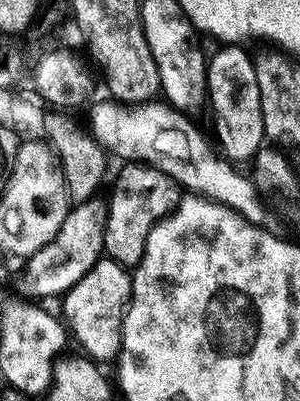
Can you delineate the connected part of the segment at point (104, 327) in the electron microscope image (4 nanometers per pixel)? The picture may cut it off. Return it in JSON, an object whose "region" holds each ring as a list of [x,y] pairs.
{"region":[[[101,256],[63,295],[64,314],[63,321],[70,329],[70,334],[80,341],[80,346],[87,357],[97,363],[105,364],[111,360],[119,359],[120,345],[122,344],[122,332],[124,331],[124,311],[128,308],[128,302],[132,298],[132,276],[125,267],[118,265],[112,258]]]}

